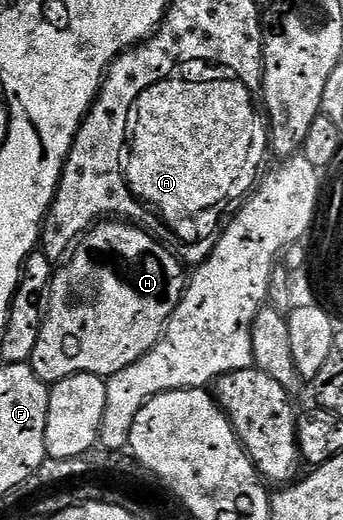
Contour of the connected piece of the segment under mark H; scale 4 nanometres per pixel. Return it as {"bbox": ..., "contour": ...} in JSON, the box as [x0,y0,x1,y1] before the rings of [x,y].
{"bbox":[30,219,186,383],"contour":[[[105,219],[93,225],[83,237],[77,240],[66,263],[61,264],[53,272],[52,283],[49,285],[46,294],[46,308],[44,309],[44,322],[40,328],[40,338],[38,343],[34,343],[34,351],[30,362],[34,375],[38,375],[38,379],[55,383],[75,373],[89,373],[90,375],[98,375],[107,379],[114,376],[118,371],[123,371],[125,367],[130,367],[130,363],[138,363],[138,359],[142,359],[142,355],[146,355],[146,351],[150,351],[154,347],[154,343],[158,343],[158,339],[163,335],[170,315],[176,310],[184,294],[186,269],[177,254],[176,258],[162,242],[155,241],[146,230],[140,228],[144,227],[136,223],[129,223],[124,219]]]}

